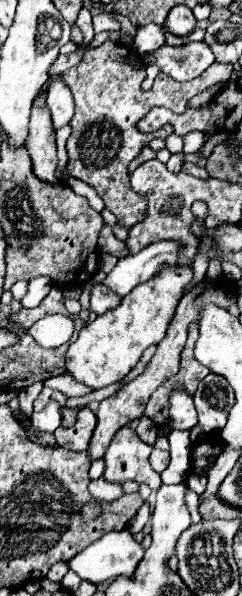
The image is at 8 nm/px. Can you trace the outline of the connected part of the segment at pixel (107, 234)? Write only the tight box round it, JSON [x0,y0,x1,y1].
[98,224,129,259]

